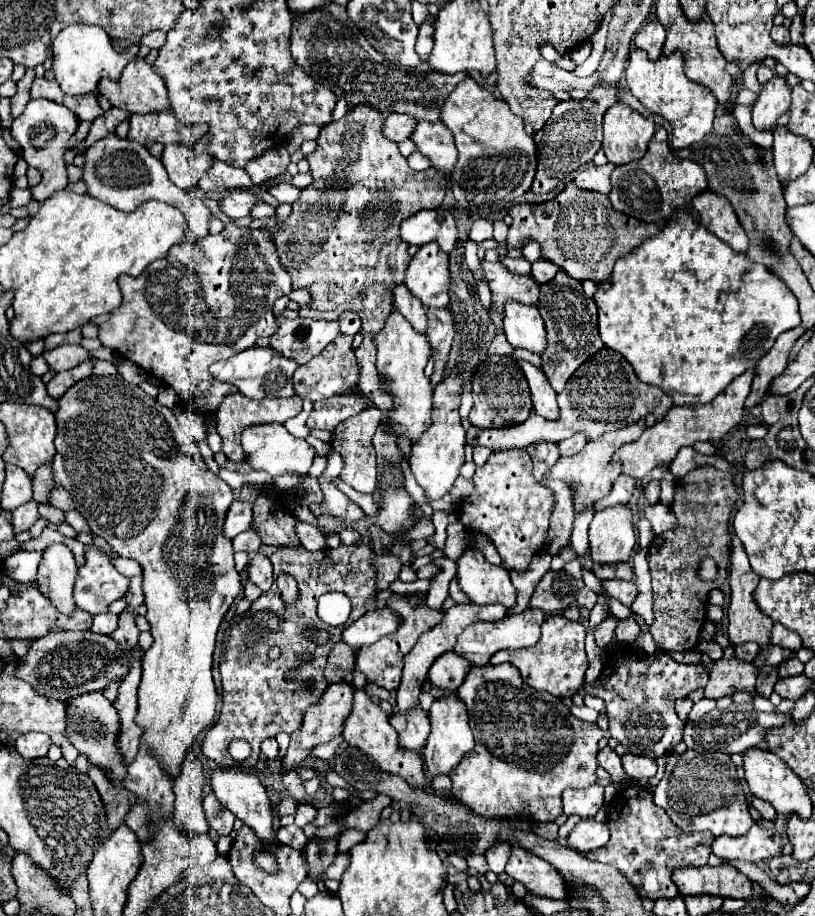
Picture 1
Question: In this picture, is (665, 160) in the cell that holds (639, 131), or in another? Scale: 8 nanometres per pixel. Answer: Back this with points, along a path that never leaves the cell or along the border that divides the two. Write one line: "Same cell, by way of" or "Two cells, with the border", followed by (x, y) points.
Two cells, with the border (616, 166), (624, 165), (630, 163), (631, 161), (641, 159), (641, 157), (643, 157), (643, 155), (647, 152), (649, 143), (653, 138), (656, 128)

